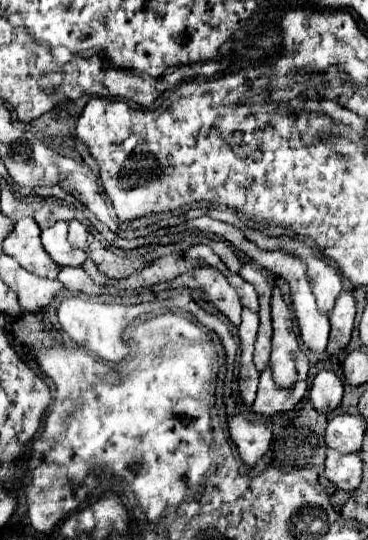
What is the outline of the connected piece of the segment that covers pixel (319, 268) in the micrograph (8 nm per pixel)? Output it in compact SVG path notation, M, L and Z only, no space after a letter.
M246 225L242 229L262 249L282 247L282 249L292 251L298 257L302 257L304 263L306 263L306 267L308 267L308 281L312 285L312 293L316 297L316 303L318 303L320 311L328 313L334 307L334 301L336 301L336 297L342 291L340 275L338 275L338 271L330 263L326 263L324 259L320 259L302 239L298 239L298 237L286 237L286 235L284 237L264 237L264 233L248 229Z

